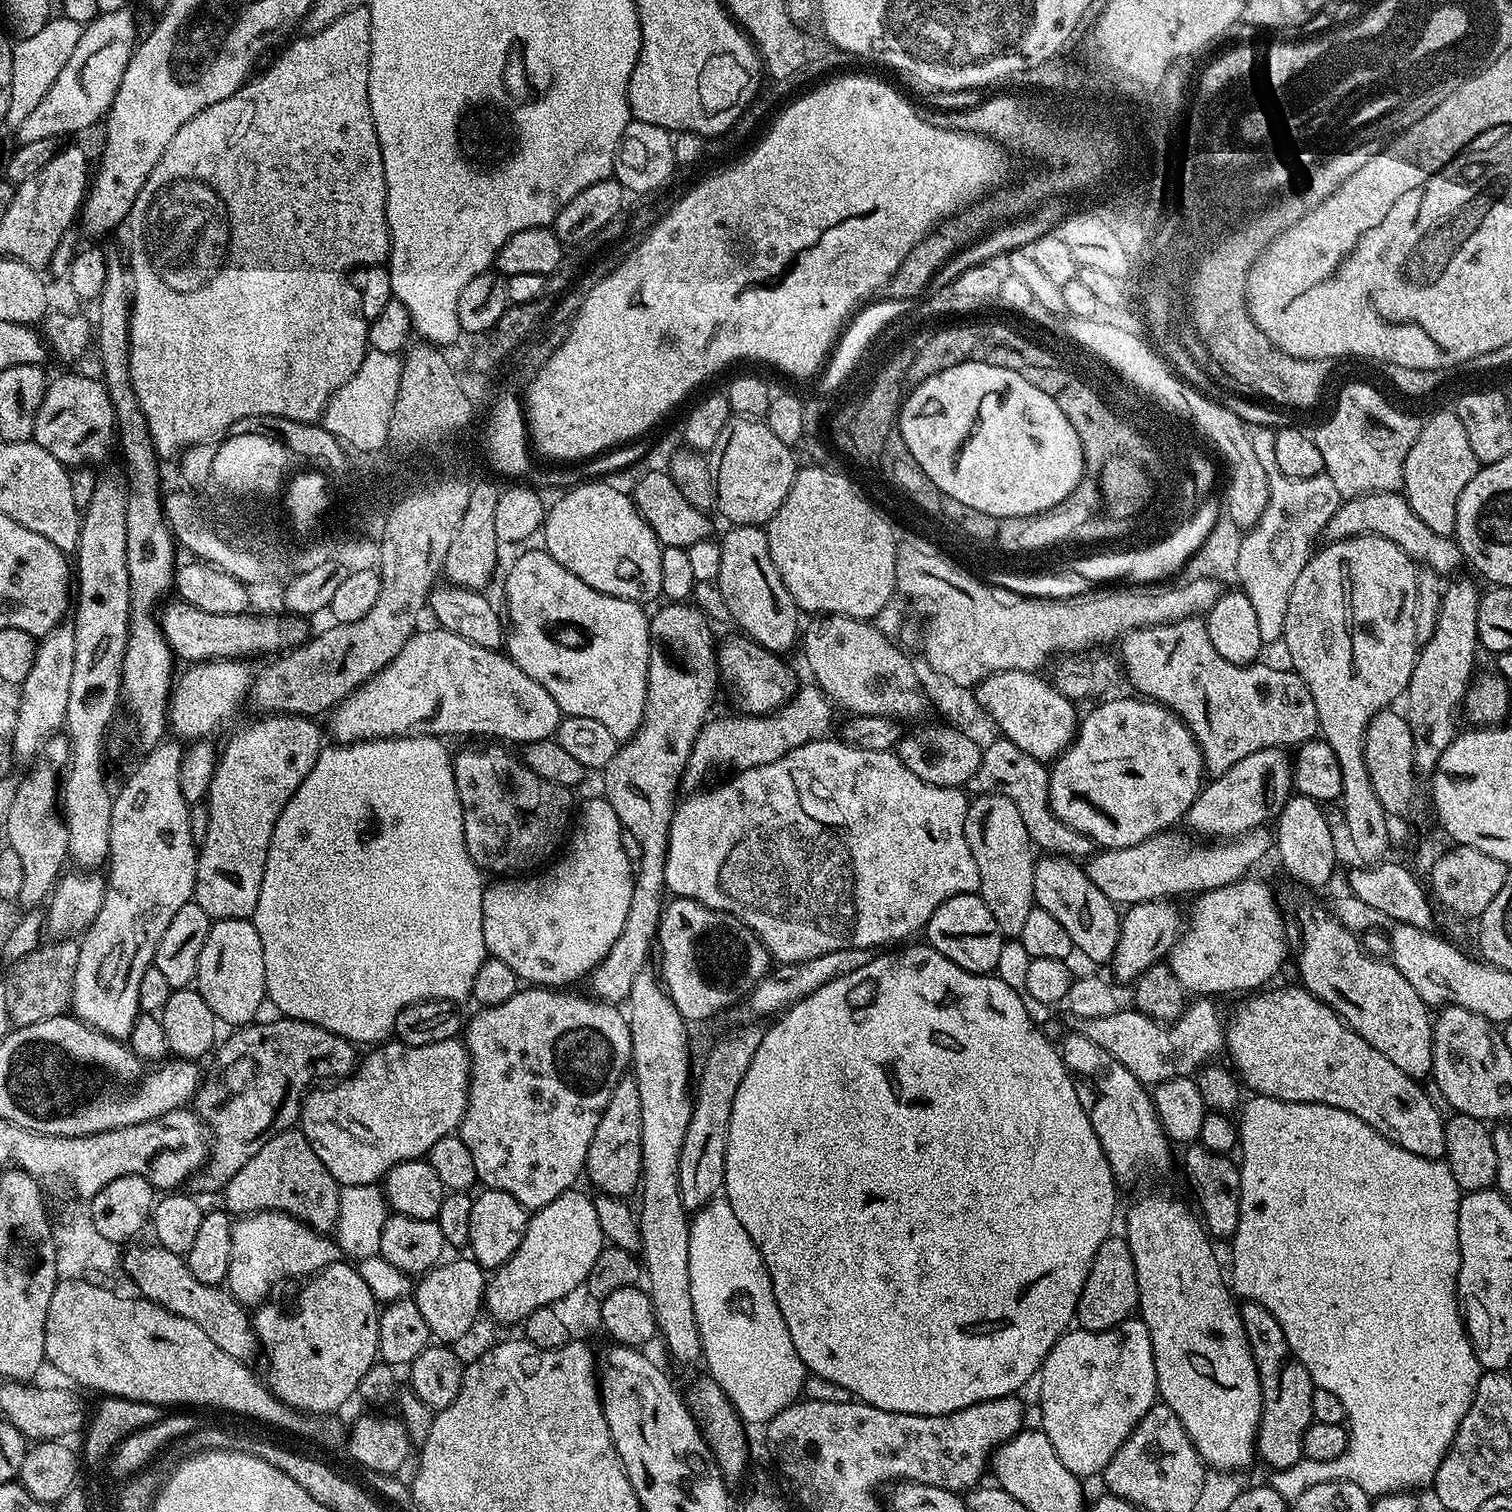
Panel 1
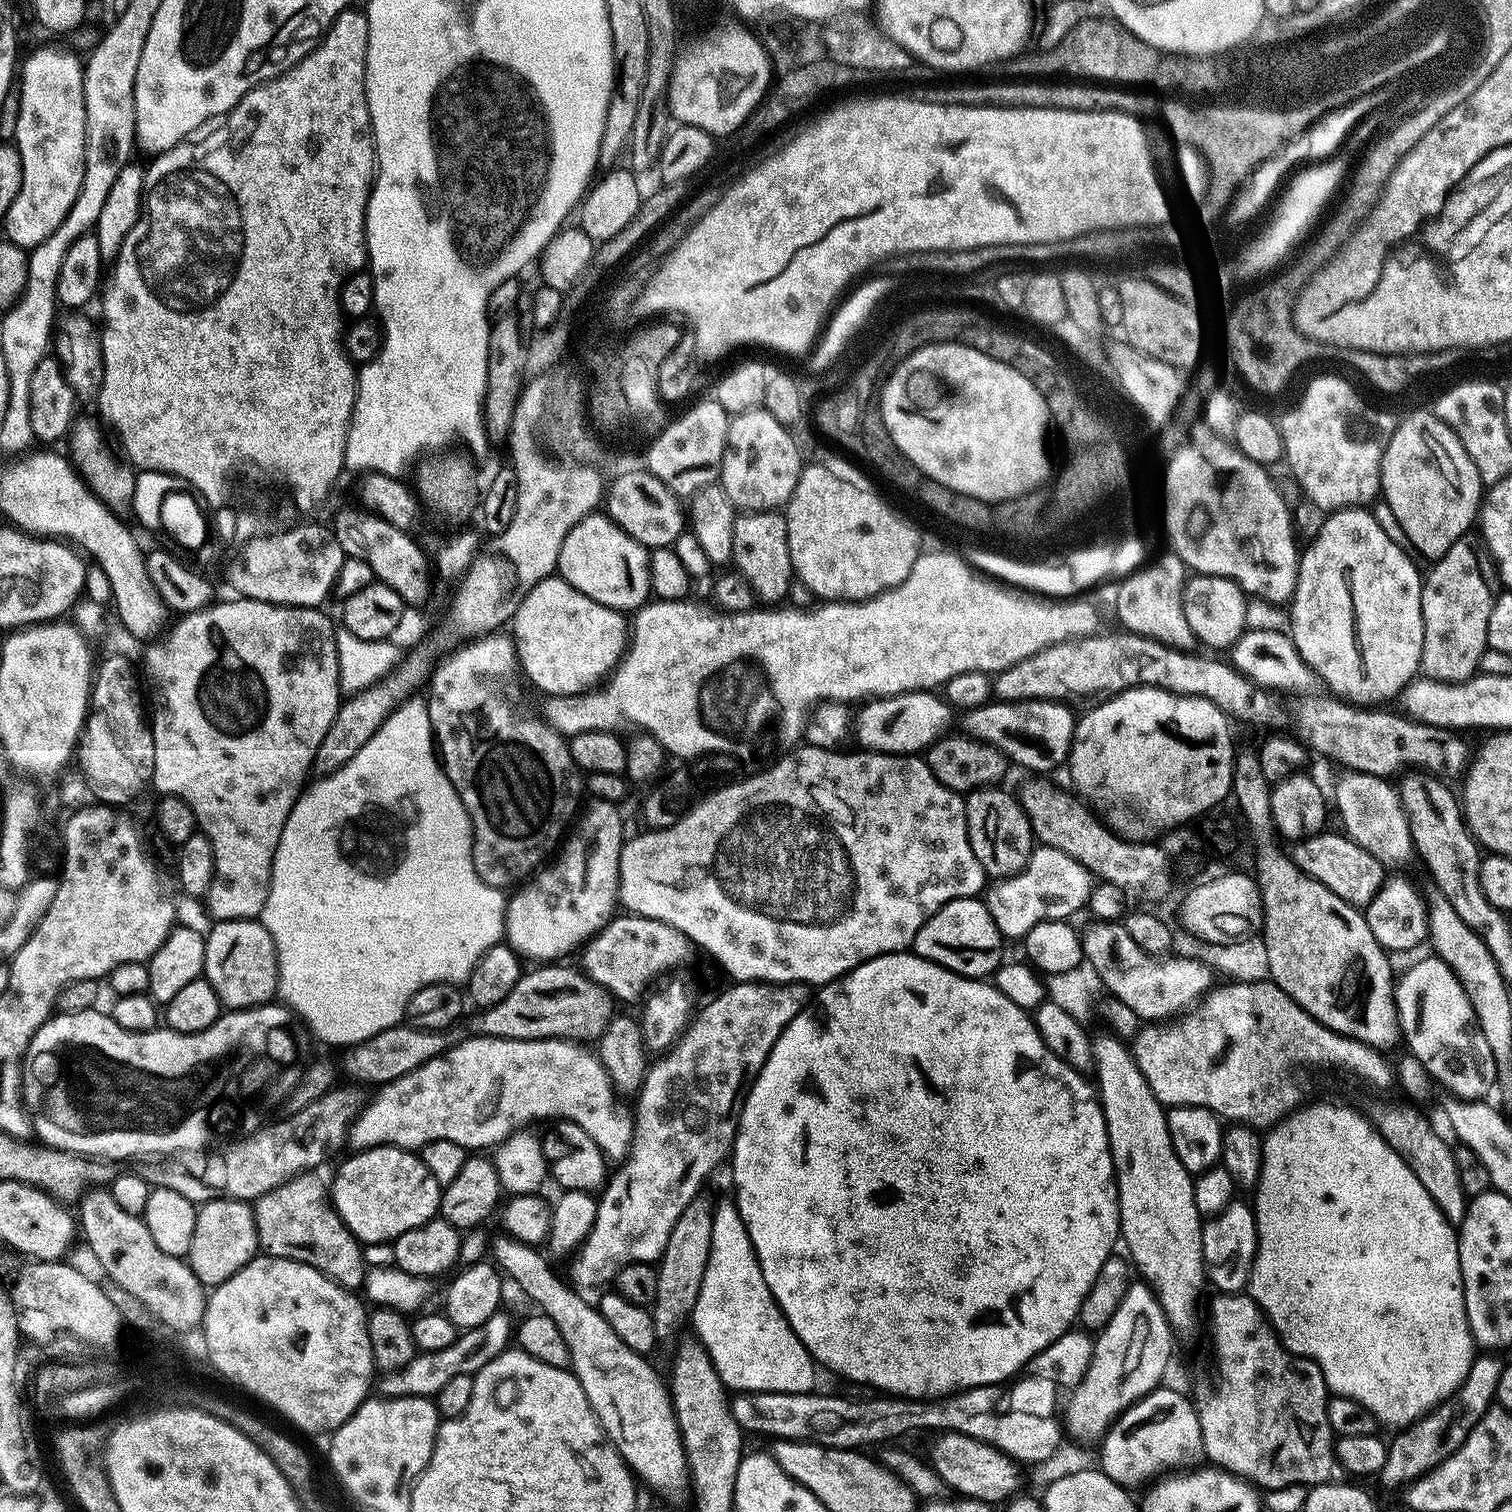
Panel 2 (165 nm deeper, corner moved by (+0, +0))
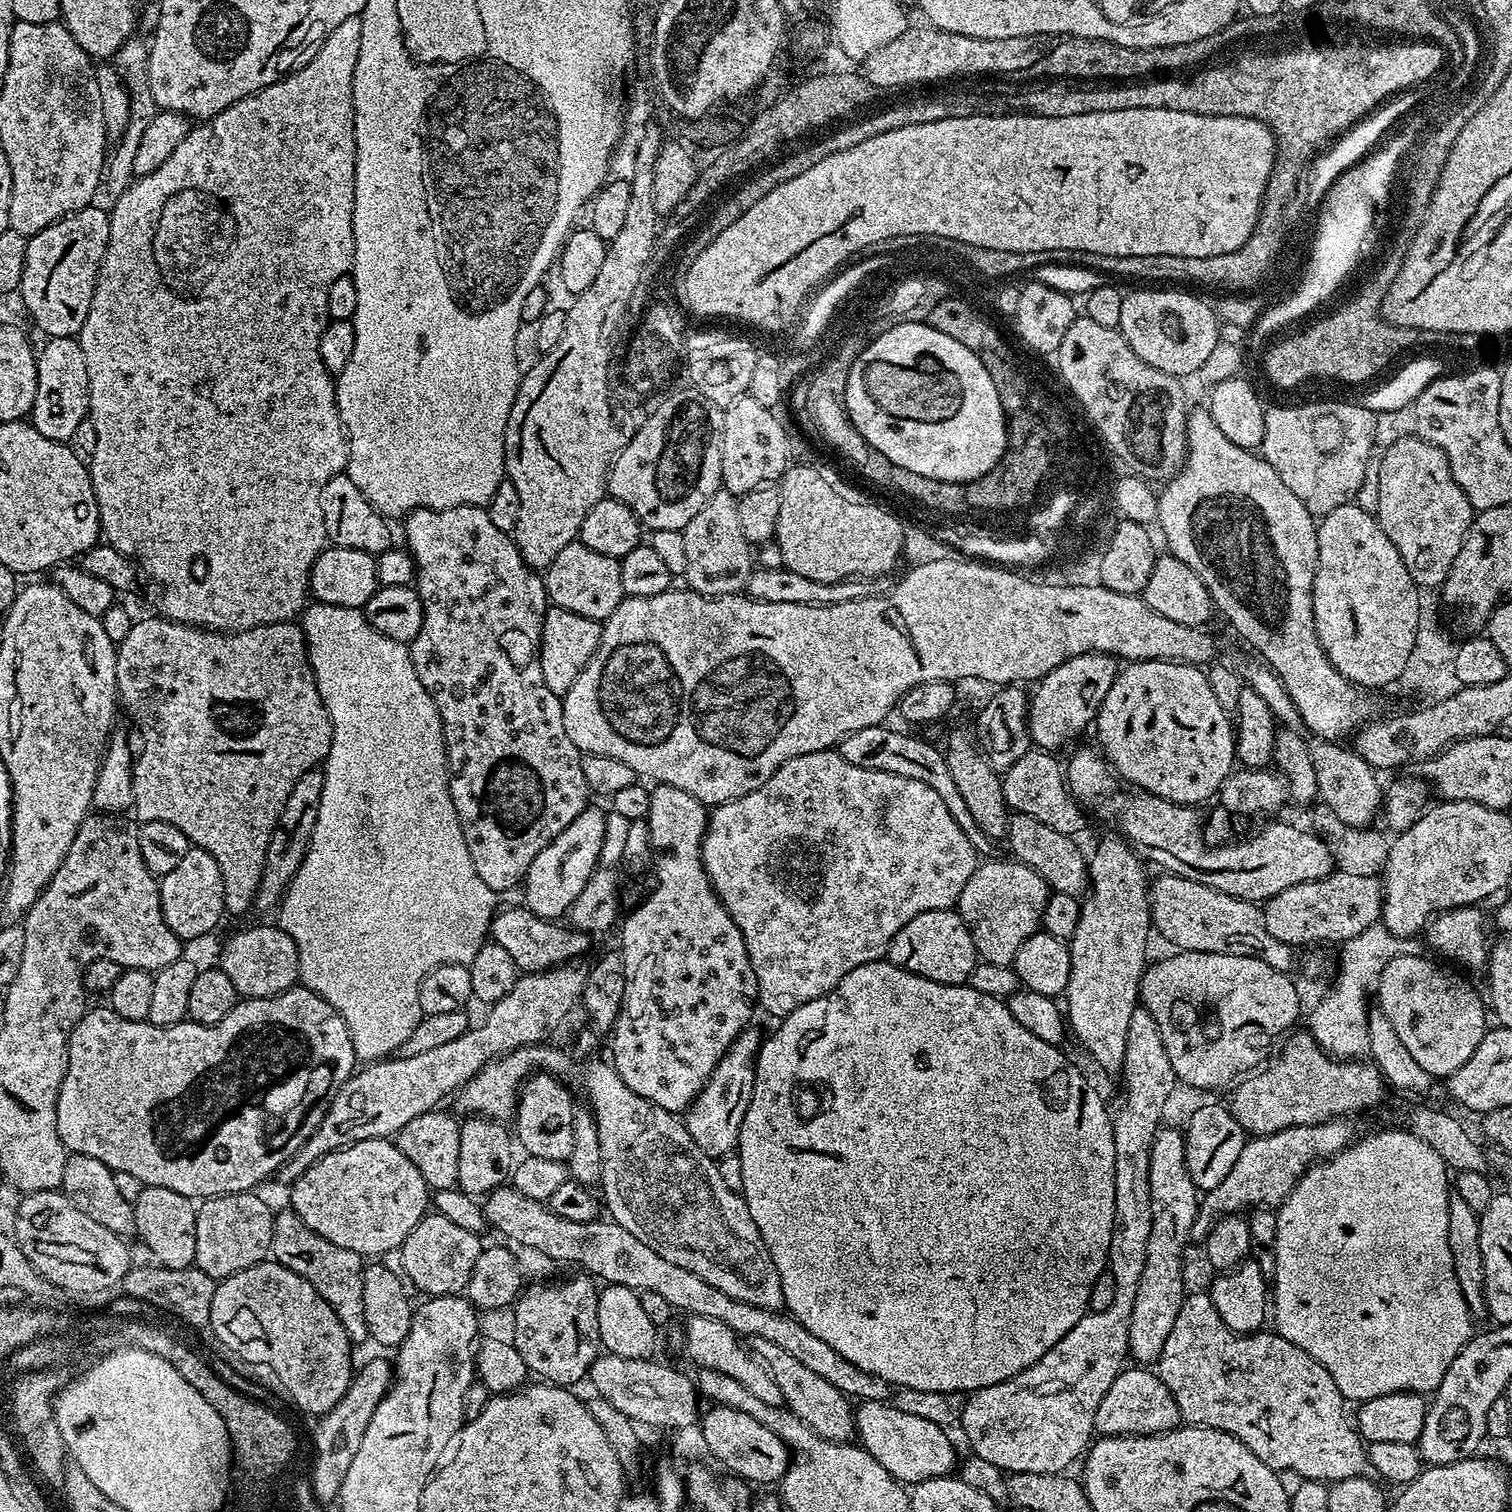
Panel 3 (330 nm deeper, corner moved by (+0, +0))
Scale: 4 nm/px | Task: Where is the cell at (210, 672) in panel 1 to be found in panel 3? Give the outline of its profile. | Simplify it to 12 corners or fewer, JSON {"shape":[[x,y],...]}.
{"shape":[[287,620],[116,649],[135,819],[256,902],[332,720]]}

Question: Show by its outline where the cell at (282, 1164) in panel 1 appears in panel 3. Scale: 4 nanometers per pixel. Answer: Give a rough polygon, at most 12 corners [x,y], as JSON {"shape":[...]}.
{"shape":[[298,1214],[272,1218],[271,1259],[306,1278],[354,1344],[369,1339],[365,1257]]}

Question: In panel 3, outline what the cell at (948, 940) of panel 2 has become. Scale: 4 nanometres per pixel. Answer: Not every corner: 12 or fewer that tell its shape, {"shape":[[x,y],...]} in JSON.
{"shape":[[926,910],[886,959],[930,982],[968,984],[978,963],[959,911]]}

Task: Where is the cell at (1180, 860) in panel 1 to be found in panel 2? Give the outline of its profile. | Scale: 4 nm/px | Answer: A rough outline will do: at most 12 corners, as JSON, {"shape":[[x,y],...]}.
{"shape":[[1033,847],[1023,870],[982,899],[1000,935],[1087,905],[1093,874],[1062,850]]}

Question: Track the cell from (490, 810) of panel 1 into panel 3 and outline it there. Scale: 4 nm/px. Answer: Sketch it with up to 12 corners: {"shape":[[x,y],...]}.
{"shape":[[487,507],[403,517],[410,645],[498,894],[589,807],[544,577]]}

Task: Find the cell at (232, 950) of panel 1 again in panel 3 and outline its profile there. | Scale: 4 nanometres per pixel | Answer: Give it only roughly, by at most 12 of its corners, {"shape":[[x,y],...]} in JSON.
{"shape":[[279,926],[244,928],[218,966],[237,997],[297,987],[298,946]]}

